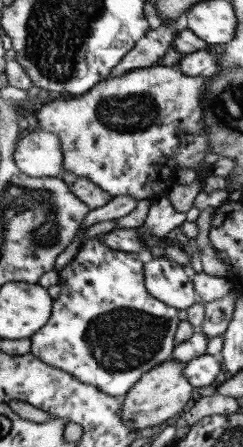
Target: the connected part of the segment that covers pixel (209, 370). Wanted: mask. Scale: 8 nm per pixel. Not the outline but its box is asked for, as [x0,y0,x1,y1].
[184,356,220,393]

